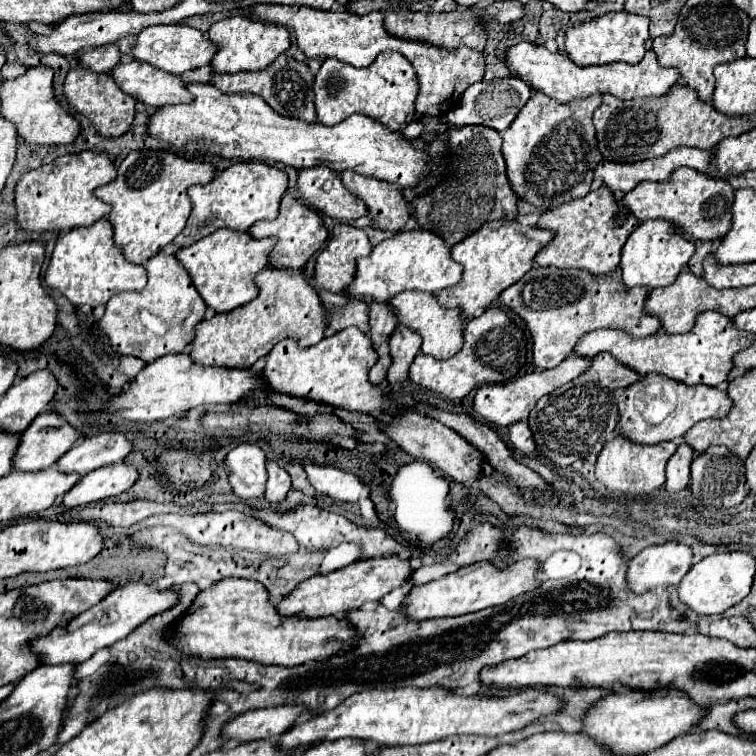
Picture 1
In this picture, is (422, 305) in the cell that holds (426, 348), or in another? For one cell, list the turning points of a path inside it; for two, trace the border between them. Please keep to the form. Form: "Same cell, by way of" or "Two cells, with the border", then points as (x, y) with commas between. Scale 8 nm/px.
Same cell, by way of (427, 328)

